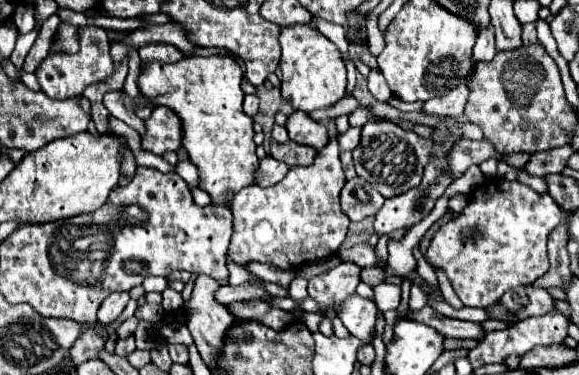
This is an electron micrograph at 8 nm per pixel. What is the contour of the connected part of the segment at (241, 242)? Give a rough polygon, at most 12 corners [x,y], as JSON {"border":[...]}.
{"border":[[337,137],[231,201],[229,257],[297,269],[349,219]]}

